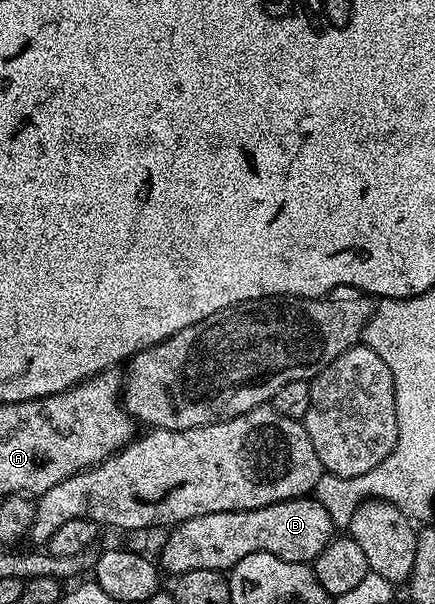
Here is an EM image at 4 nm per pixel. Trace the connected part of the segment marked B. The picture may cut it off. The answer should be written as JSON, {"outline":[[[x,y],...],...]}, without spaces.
{"outline":[[[310,495],[282,500],[257,510],[205,514],[189,518],[168,531],[171,533],[157,555],[157,563],[164,573],[172,572],[175,578],[189,570],[226,573],[234,564],[241,562],[241,558],[249,558],[249,554],[258,552],[277,554],[277,558],[285,558],[285,562],[311,564],[333,539],[336,528],[337,525],[329,518],[329,510]]]}

